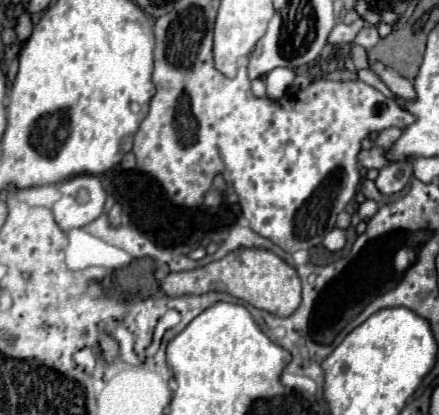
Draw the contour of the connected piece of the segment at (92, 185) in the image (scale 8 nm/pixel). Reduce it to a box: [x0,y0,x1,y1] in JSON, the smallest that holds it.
[53,175,105,231]

